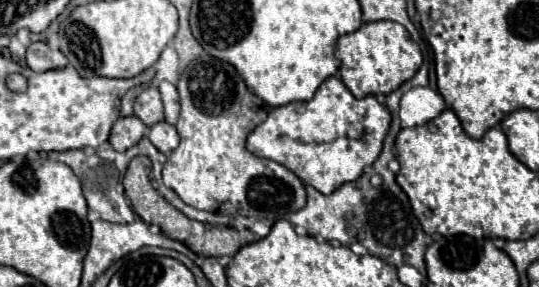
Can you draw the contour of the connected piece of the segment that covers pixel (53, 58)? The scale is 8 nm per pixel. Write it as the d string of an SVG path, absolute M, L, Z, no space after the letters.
M33 42L25 52L25 62L35 72L45 72L51 68L67 66L67 58L61 50L53 50L47 42Z

